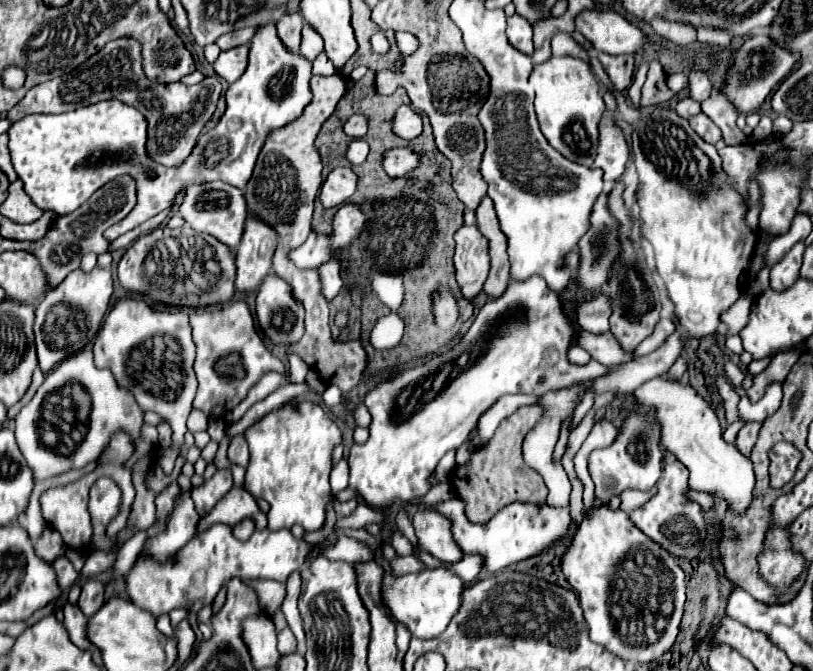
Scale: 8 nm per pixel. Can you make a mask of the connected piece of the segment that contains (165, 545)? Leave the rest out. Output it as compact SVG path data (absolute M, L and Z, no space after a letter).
M185 492L173 510L173 516L169 518L169 526L165 534L159 534L157 540L151 540L145 550L153 554L153 558L157 560L165 560L169 554L185 546L185 542L189 542L189 538L195 534L197 522L199 522L199 514L193 508L191 494Z

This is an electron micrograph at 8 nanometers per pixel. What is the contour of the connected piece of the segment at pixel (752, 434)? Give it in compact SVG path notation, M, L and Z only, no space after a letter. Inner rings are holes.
M747 422L747 424L745 424L745 430L743 430L743 428L739 430L739 434L737 434L737 444L735 444L735 446L739 448L741 454L749 456L751 448L753 448L757 436L759 436L759 428L761 428L759 422Z

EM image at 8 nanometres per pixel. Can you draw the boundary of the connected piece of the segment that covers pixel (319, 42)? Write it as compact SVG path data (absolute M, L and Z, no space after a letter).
M303 26L301 36L301 54L307 60L313 60L323 50L323 40L311 26Z

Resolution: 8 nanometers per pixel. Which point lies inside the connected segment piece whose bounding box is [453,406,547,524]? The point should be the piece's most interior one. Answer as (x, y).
(495, 475)

